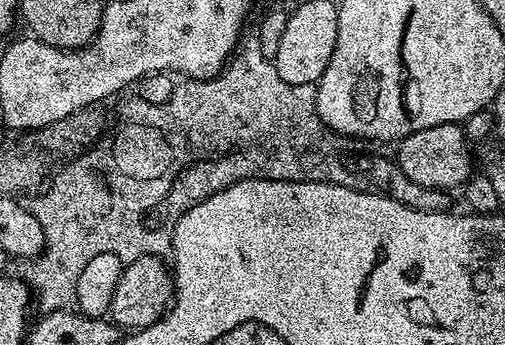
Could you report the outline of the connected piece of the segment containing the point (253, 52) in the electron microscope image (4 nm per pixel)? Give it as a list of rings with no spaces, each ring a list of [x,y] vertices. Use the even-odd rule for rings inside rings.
[[[251,36],[251,39],[244,41],[242,45],[236,49],[233,57],[228,61],[224,70],[217,75],[216,78],[208,78],[206,80],[183,80],[176,85],[175,91],[173,92],[173,96],[168,102],[165,104],[161,104],[158,106],[157,104],[149,104],[148,102],[144,102],[142,100],[134,100],[135,102],[131,102],[127,107],[123,110],[123,123],[119,126],[119,131],[115,134],[115,139],[112,140],[108,146],[101,146],[102,144],[95,144],[91,146],[86,153],[84,153],[80,157],[74,157],[70,159],[66,164],[60,165],[58,167],[59,175],[56,176],[55,179],[53,177],[50,179],[49,185],[36,197],[35,203],[30,203],[30,210],[35,213],[37,216],[37,220],[41,224],[41,232],[45,232],[45,240],[43,241],[43,252],[39,255],[38,258],[30,259],[29,264],[24,265],[27,266],[21,271],[22,277],[26,279],[29,283],[30,289],[33,291],[34,297],[37,299],[37,306],[40,306],[40,311],[50,312],[52,310],[70,310],[75,306],[75,301],[77,300],[77,276],[81,276],[81,268],[85,268],[85,264],[89,260],[93,260],[93,256],[97,256],[101,252],[109,252],[110,254],[115,254],[119,260],[122,262],[129,263],[133,260],[139,260],[141,256],[153,255],[155,257],[166,257],[171,251],[172,244],[172,234],[175,231],[175,226],[177,220],[181,218],[181,216],[189,210],[191,207],[195,207],[197,203],[200,203],[201,200],[207,199],[209,196],[215,194],[218,191],[223,190],[225,187],[229,187],[234,182],[240,182],[241,179],[247,178],[263,178],[263,179],[273,179],[273,180],[285,180],[286,182],[328,182],[329,184],[337,184],[338,186],[348,186],[349,188],[353,188],[354,190],[360,189],[361,186],[361,178],[357,173],[356,167],[354,165],[351,166],[349,163],[343,159],[343,154],[339,151],[339,142],[341,143],[340,135],[336,134],[334,130],[327,129],[326,126],[323,125],[323,121],[319,119],[319,113],[315,110],[315,86],[310,86],[309,84],[285,84],[285,80],[281,80],[281,76],[277,76],[277,68],[275,67],[274,61],[270,58],[266,58],[265,55],[261,52],[261,48],[259,47],[259,39],[258,37]]]

